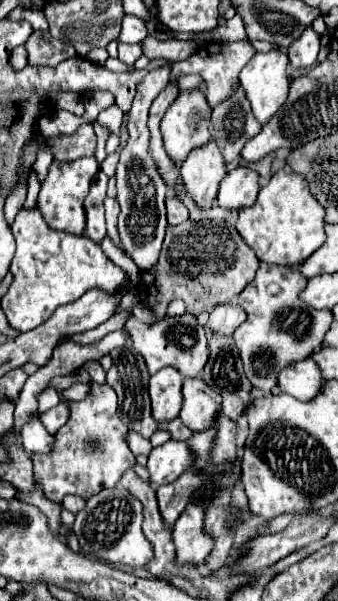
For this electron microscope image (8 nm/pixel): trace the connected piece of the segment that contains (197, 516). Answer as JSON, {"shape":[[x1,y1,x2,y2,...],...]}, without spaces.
{"shape":[[188,503,184,513,172,525,172,539,176,545,176,555,180,563,204,563,212,549,212,539,202,531,204,509]]}

